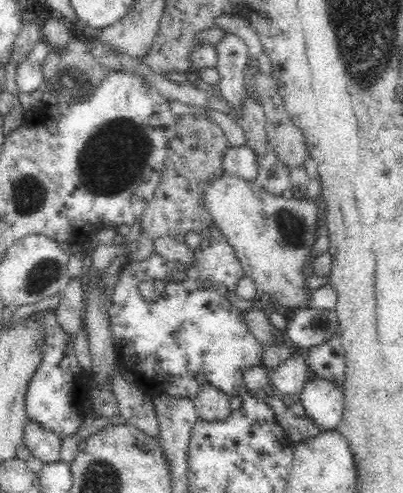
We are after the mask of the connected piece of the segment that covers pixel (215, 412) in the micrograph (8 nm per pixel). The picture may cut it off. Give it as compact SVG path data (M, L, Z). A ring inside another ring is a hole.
M203 382L201 390L193 399L198 418L206 422L218 422L228 418L233 409L229 403L230 395L210 383Z

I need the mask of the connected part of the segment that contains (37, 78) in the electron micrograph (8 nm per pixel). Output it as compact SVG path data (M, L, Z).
M43 38L34 46L33 52L26 56L17 68L15 75L16 88L19 92L32 94L43 84L42 66L51 49Z

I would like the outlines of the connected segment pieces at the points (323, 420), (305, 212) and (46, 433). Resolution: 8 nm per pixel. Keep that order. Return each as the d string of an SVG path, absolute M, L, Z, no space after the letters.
M313 374L308 378L298 399L301 400L305 415L323 430L338 426L344 410L345 394L343 385Z
M222 172L203 188L202 202L212 222L235 251L235 256L259 290L266 292L284 313L308 309L310 292L304 285L302 268L316 240L318 211L310 198L287 199L260 188L256 180Z
M29 420L24 427L23 444L44 465L61 461L61 438L53 430L34 421Z

